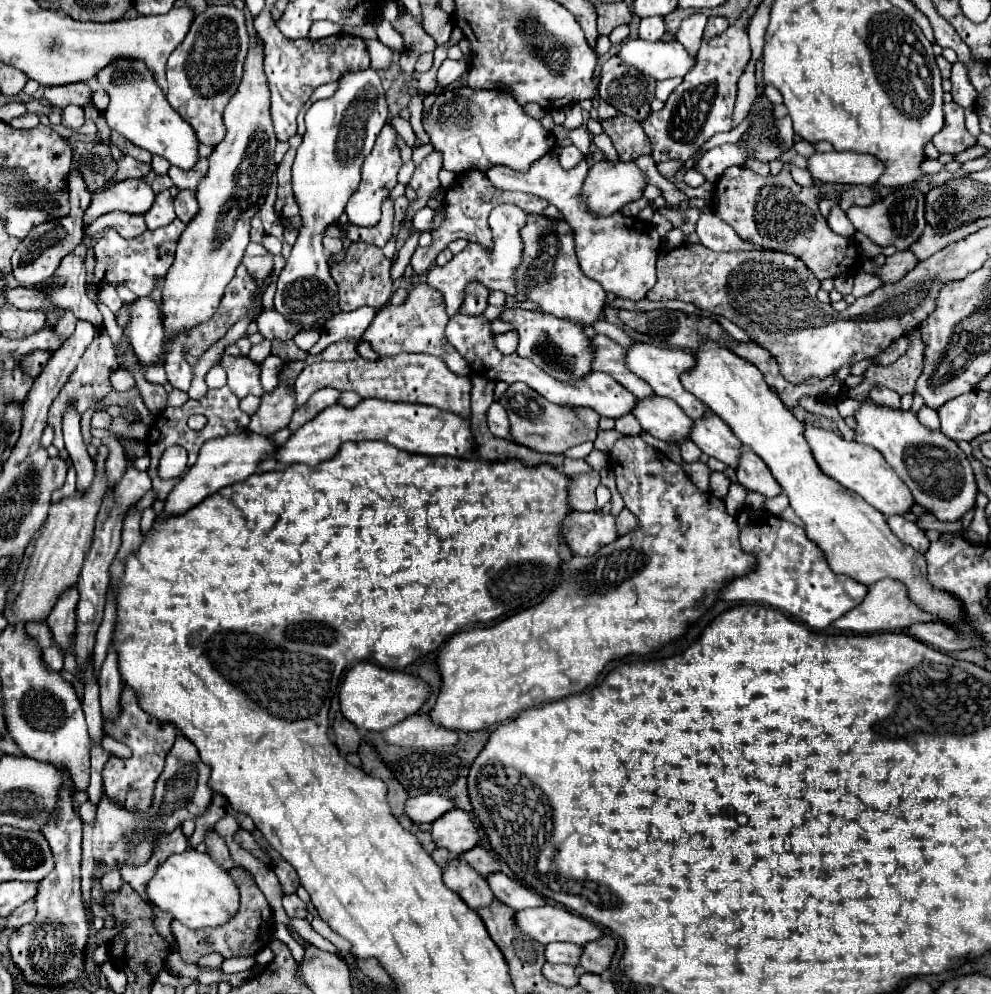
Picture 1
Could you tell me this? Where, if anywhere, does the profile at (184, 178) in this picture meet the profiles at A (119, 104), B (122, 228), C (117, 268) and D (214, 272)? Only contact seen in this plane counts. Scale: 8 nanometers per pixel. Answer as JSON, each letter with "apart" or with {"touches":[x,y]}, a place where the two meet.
{"A":{"touches":[185,169]},"B":"apart","C":"apart","D":{"touches":[203,174]}}

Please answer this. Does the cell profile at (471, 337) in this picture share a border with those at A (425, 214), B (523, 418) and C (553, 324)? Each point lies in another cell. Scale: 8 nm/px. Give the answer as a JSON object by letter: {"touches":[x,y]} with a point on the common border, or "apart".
{"A":"apart","B":{"touches":[552,401]},"C":{"touches":[547,372]}}

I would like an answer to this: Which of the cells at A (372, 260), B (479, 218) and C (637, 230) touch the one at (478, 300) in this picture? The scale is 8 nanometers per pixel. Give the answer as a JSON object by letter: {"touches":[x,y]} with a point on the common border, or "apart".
{"A":"apart","B":"apart","C":"apart"}

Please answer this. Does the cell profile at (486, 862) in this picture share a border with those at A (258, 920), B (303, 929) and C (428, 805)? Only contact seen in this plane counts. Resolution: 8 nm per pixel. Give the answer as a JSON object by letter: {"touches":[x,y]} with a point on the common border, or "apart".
{"A":"apart","B":"apart","C":"apart"}

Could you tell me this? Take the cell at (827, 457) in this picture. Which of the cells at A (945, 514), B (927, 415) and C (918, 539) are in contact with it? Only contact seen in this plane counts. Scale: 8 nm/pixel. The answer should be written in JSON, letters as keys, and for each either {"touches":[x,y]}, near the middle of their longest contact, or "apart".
{"A":{"touches":[890,467]},"B":"apart","C":{"touches":[895,514]}}

